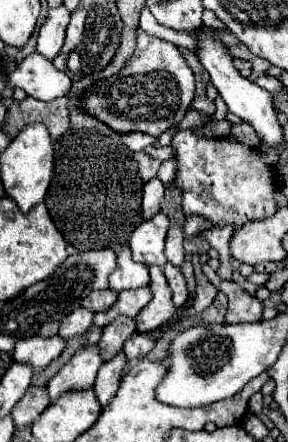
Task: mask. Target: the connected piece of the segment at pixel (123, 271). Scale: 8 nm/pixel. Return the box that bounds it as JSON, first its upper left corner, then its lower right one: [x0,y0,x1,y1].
[110,247,150,291]

